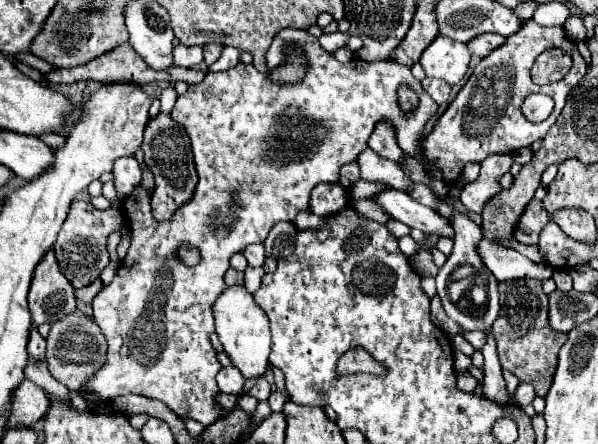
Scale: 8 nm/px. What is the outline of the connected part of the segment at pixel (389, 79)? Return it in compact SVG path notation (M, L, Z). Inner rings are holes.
M282 29L282 31L278 31L278 35L274 37L274 41L272 41L272 45L270 45L270 49L268 49L268 67L276 67L276 65L282 63L282 47L284 47L284 43L296 43L296 45L300 45L300 47L306 51L306 55L308 55L308 75L304 77L302 83L298 83L298 85L276 85L276 83L272 83L264 73L258 73L258 71L254 69L254 65L242 65L242 63L238 63L236 67L232 67L232 69L228 69L228 71L218 71L218 73L210 71L210 73L206 73L206 77L204 77L202 83L190 85L188 91L186 91L186 95L180 95L180 97L178 97L176 107L172 109L172 117L182 117L182 127L186 129L186 133L190 133L191 147L199 181L198 187L196 187L196 191L194 191L194 197L192 197L186 205L182 205L180 209L176 209L174 217L170 217L168 221L156 221L156 219L152 217L152 213L150 213L150 193L142 191L140 187L122 203L122 211L124 211L126 221L128 221L128 225L130 225L130 229L132 229L132 245L130 245L130 249L128 249L126 259L124 259L122 265L120 265L120 271L118 271L116 277L112 279L112 283L106 285L106 287L96 295L96 299L92 301L94 319L100 319L102 333L104 333L104 337L106 337L106 341L108 341L108 361L106 361L106 365L86 383L86 387L88 387L90 391L98 393L100 397L114 399L114 397L120 397L120 395L136 393L136 395L144 395L144 397L158 399L158 401L166 403L166 405L168 405L174 413L178 413L180 417L192 417L192 419L200 421L204 427L210 425L210 423L214 423L214 421L218 421L218 419L222 417L222 413L224 413L224 409L222 409L222 407L218 405L218 401L216 401L216 397L218 397L218 393L220 393L218 383L216 383L216 375L220 373L222 363L218 361L216 351L214 351L214 347L212 347L212 343L210 343L210 335L214 333L212 303L216 301L218 293L222 293L222 289L226 287L226 283L224 283L224 273L226 273L226 269L230 267L230 265L228 265L230 257L232 257L234 253L246 249L250 243L264 243L264 239L268 237L270 229L272 229L276 223L280 223L280 221L294 221L294 217L296 217L300 211L306 211L308 205L310 205L310 193L312 193L312 189L314 189L318 183L336 183L336 181L338 181L338 169L340 169L342 165L346 165L346 163L356 161L356 157L366 149L368 137L370 137L374 125L378 123L378 119L388 119L388 121L392 121L394 127L396 127L396 131L398 131L398 145L402 147L402 151L408 153L408 155L420 157L422 163L424 163L424 167L430 169L436 177L440 177L440 173L436 171L436 167L430 165L430 163L422 157L422 147L420 147L422 129L424 129L426 121L436 113L438 103L422 89L420 81L412 77L410 67L400 65L400 63L390 61L390 59L388 59L388 61L378 61L378 63L366 63L366 61L362 61L362 59L352 59L352 61L348 61L348 63L340 63L340 61L336 61L336 57L334 57L332 53L324 51L322 45L318 43L318 39L312 37L306 29ZM400 85L406 85L406 87L410 87L412 91L416 91L416 95L418 95L418 99L420 99L418 107L410 109L410 113L408 113L408 111L402 111L400 105L398 105L398 101L396 101L396 91L398 91ZM182 243L190 243L190 245L194 245L194 247L200 249L202 259L200 259L200 263L198 263L196 267L186 267L186 265L182 265L182 263L176 261L174 249L180 247Z

